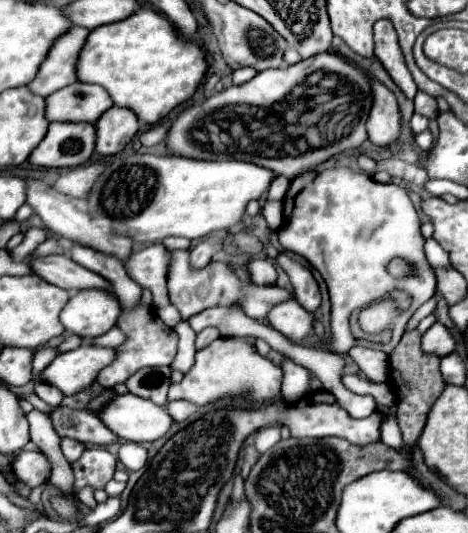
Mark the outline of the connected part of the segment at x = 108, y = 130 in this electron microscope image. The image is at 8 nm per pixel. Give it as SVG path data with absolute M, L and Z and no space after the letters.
M110 107L96 121L96 151L100 155L114 155L122 151L138 131L138 117L122 107Z

